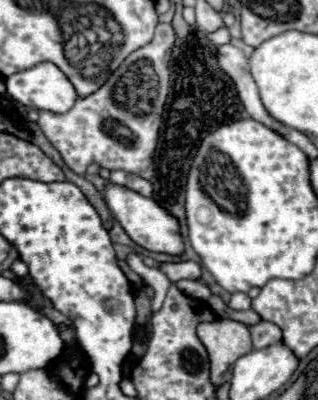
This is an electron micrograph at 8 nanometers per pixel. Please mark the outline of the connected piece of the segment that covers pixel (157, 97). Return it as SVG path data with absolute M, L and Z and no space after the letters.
M159 24L155 38L131 52L111 78L91 96L79 98L65 114L39 112L39 128L59 150L75 174L85 174L91 162L107 170L125 170L143 178L153 178L153 156L159 138L161 114L169 92L169 58L175 46L171 24Z

